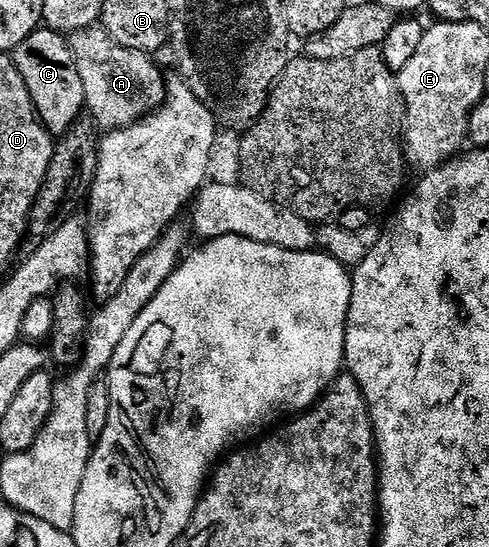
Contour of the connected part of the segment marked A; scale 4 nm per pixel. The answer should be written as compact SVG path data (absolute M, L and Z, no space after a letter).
M101 26L71 33L67 41L78 66L78 78L82 78L87 115L101 129L125 128L127 124L148 115L161 103L166 88L162 80L160 84L160 72L149 53L120 46Z

